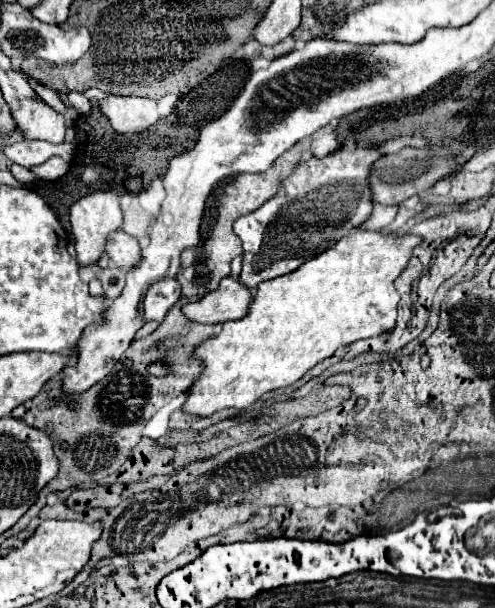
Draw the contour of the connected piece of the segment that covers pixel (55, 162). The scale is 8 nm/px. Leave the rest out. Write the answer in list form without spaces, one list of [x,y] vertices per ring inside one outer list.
[[[53,157],[41,165],[31,167],[29,171],[35,175],[35,179],[55,181],[55,179],[65,176],[69,169],[69,163],[65,162],[61,157]]]

